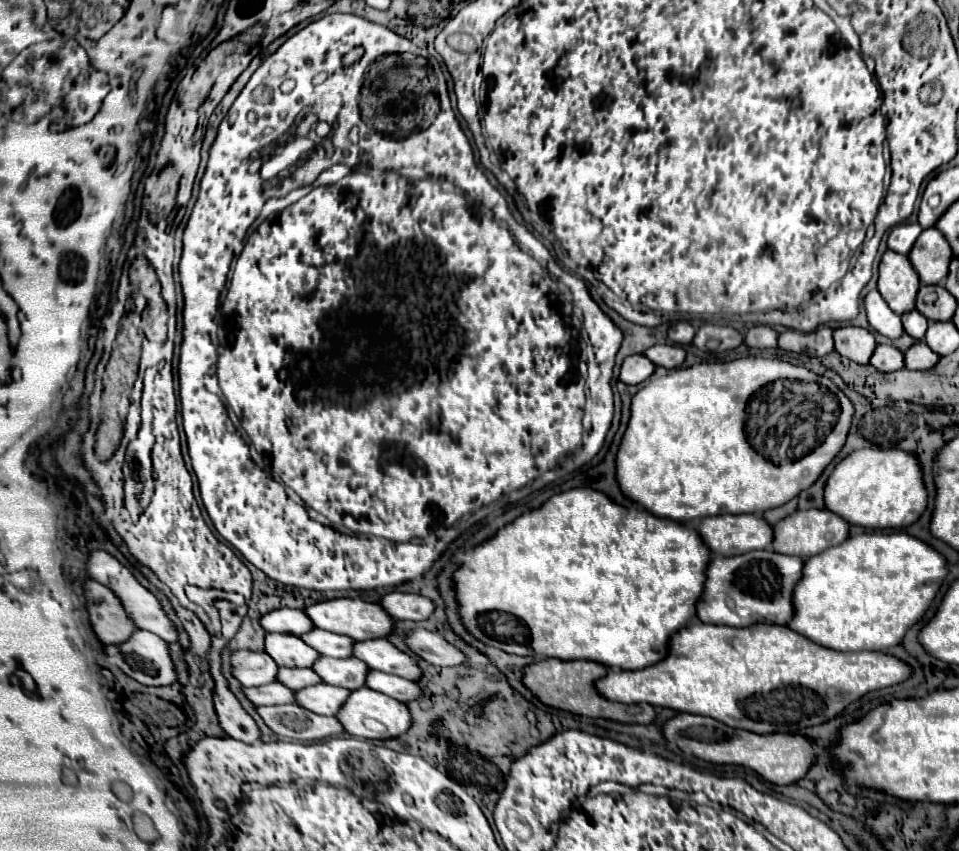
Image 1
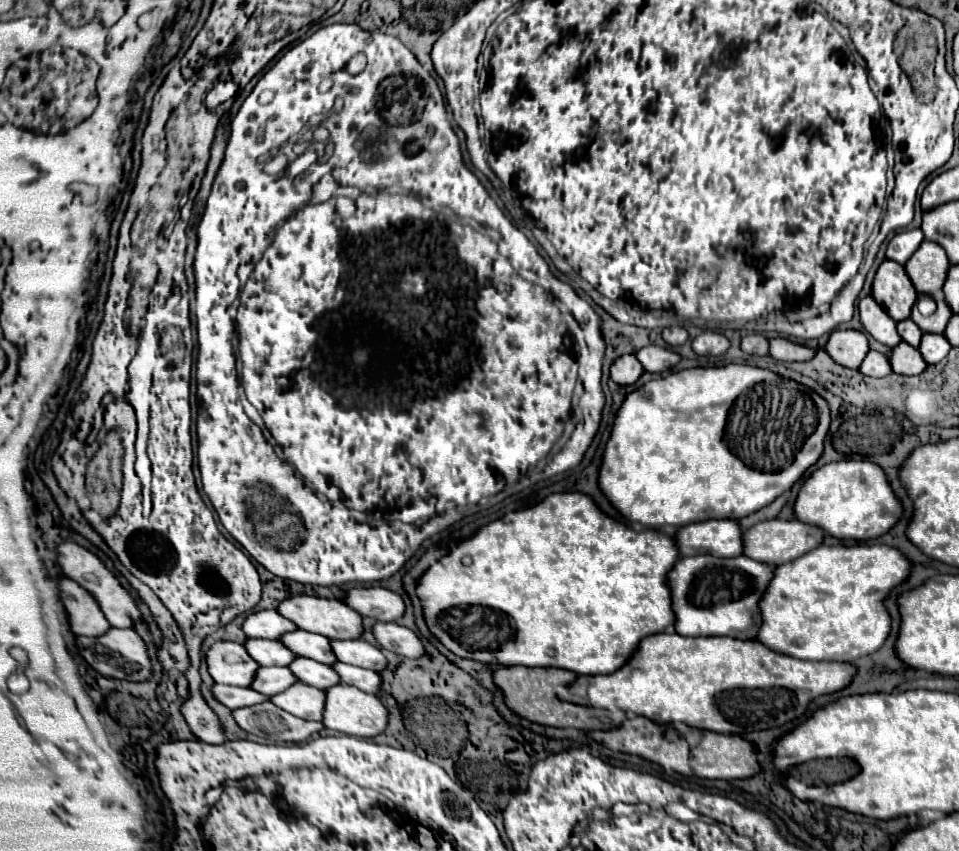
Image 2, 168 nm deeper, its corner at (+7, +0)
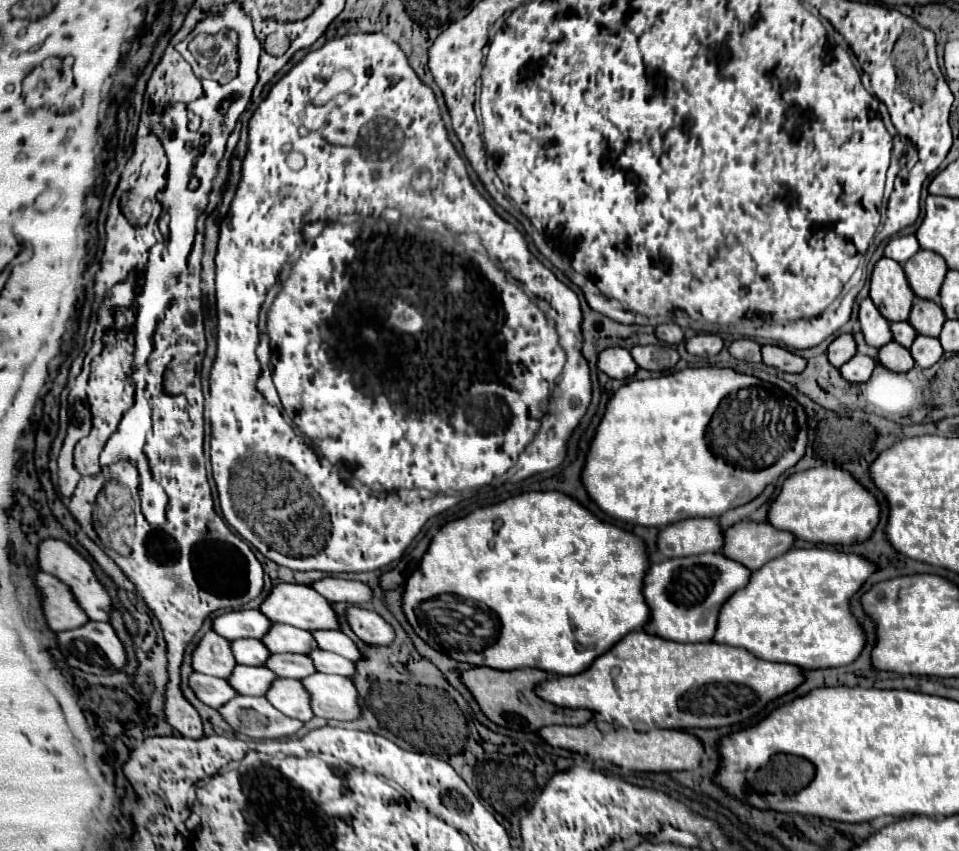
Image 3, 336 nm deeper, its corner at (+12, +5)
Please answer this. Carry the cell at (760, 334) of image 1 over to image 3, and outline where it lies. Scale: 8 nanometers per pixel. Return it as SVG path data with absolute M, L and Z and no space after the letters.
M737 339L733 341L733 345L729 347L731 355L737 359L745 359L745 361L761 361L761 345L753 339Z

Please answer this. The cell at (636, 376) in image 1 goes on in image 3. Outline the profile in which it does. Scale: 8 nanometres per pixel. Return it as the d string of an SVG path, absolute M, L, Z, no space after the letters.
M611 347L599 353L599 369L613 379L627 379L633 377L637 371L637 363L633 361L631 353L623 347Z

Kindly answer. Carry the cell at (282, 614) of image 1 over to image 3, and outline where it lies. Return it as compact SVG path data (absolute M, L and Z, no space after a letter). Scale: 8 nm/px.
M257 609L229 611L213 621L213 631L217 631L221 637L225 637L229 641L235 641L241 637L261 639L269 631L269 627L271 627L271 621Z

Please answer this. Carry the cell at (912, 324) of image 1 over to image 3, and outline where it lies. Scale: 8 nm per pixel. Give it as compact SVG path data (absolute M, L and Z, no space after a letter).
M897 321L897 323L891 323L891 333L893 333L893 339L903 345L903 347L911 347L913 339L917 337L917 331L911 327L909 321Z

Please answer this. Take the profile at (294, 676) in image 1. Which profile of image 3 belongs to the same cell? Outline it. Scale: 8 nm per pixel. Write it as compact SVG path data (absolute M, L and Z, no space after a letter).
M237 665L233 675L229 677L229 683L241 695L265 695L275 679L277 679L277 675L265 665L261 665L261 667Z

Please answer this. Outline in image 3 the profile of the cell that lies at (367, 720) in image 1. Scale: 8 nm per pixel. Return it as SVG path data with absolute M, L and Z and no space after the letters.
M313 673L309 679L303 679L303 685L311 695L311 707L317 717L335 719L335 721L355 721L361 717L359 693L351 679L339 675L327 675L327 673Z

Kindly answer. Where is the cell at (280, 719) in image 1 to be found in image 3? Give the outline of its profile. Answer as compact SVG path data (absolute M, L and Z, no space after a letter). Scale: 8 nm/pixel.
M239 695L225 703L219 713L231 723L233 731L239 731L251 739L281 739L295 735L303 723L277 711L267 697Z

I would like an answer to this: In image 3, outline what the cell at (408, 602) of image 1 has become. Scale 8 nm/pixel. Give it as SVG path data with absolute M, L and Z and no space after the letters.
M325 577L311 585L319 595L327 601L347 603L347 605L365 605L373 599L373 591L369 585L361 581L347 581L347 579L333 579Z

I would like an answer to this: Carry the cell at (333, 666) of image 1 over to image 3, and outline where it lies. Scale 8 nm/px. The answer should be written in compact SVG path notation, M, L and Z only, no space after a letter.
M283 653L283 655L271 655L269 663L265 663L271 671L275 671L279 677L291 677L291 679L305 679L313 675L317 669L307 655L293 655L293 653Z

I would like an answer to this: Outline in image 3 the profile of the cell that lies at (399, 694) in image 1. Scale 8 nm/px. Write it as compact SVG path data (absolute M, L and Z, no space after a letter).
M317 649L317 651L309 653L309 657L313 659L317 671L321 671L321 673L333 673L333 675L343 675L343 677L353 677L357 673L355 663L341 655Z

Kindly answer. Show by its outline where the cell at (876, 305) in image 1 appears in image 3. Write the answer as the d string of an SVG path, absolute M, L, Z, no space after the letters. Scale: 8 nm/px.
M869 297L861 301L859 323L861 323L861 331L865 335L865 341L877 349L893 339L891 329L889 329L891 323L877 311L877 307L873 305L873 301Z

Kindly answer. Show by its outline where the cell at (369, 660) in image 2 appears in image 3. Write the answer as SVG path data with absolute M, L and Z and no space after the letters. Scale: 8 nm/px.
M315 631L313 637L321 649L343 655L345 659L349 659L353 663L357 663L363 657L359 647L343 631Z

